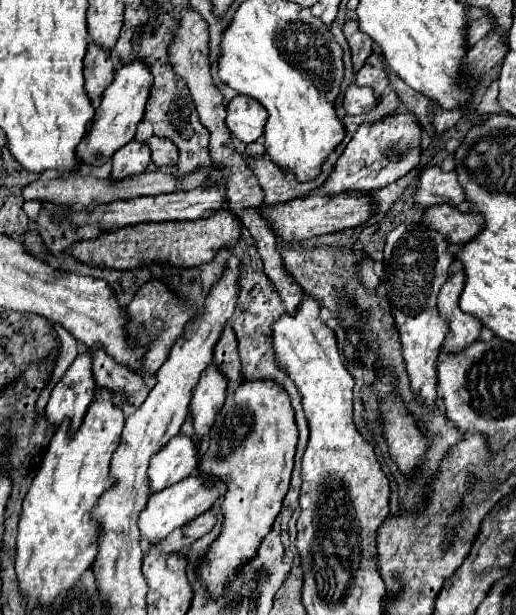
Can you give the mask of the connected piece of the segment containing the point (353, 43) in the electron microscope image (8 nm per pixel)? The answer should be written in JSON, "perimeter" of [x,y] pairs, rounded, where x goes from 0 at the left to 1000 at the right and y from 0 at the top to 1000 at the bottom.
{"perimeter":[[[672,33],[669,42],[665,42],[665,55],[676,68],[676,78],[680,78],[680,94],[684,94],[684,114],[696,117],[696,111],[703,111],[707,98],[715,94],[719,88],[719,75],[723,75],[723,65],[696,49],[696,39],[688,33]]]}

